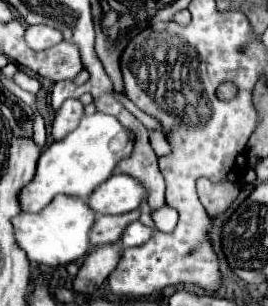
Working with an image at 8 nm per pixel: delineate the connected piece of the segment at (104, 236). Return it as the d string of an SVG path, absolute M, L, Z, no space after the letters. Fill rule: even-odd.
M139 209L123 213L123 215L101 215L95 221L95 227L91 229L91 245L99 247L99 245L119 241L125 227L137 219L139 219Z

